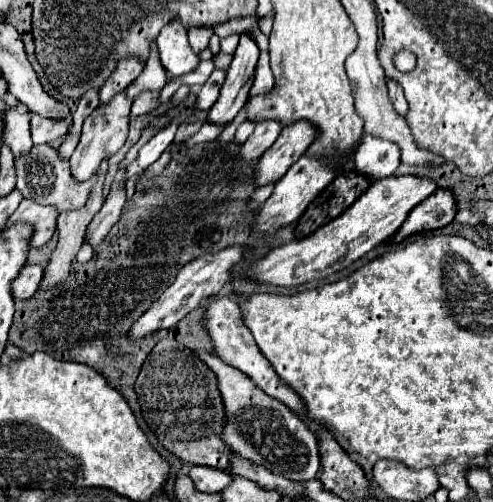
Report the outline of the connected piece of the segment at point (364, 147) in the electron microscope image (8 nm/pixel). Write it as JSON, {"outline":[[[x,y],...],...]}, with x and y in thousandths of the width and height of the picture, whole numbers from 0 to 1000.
{"outline":[[[759,267],[734,271],[726,299],[718,307],[718,335],[726,347],[751,355],[751,367],[799,351],[807,331],[811,331],[807,291]]]}

